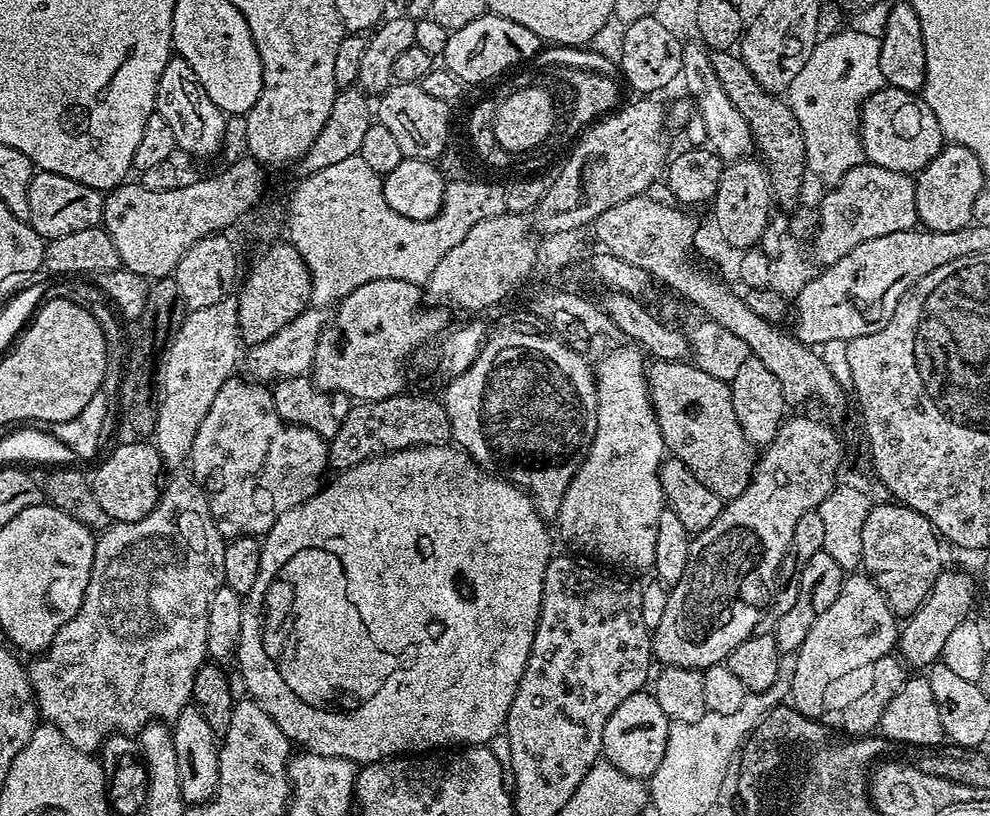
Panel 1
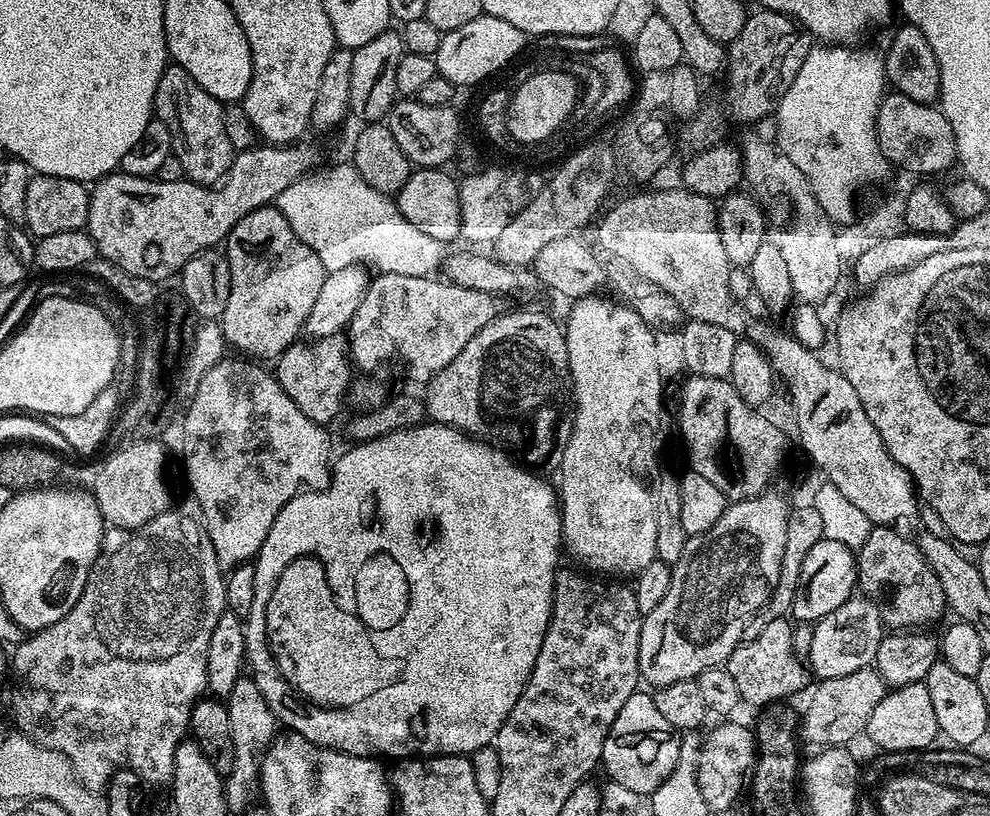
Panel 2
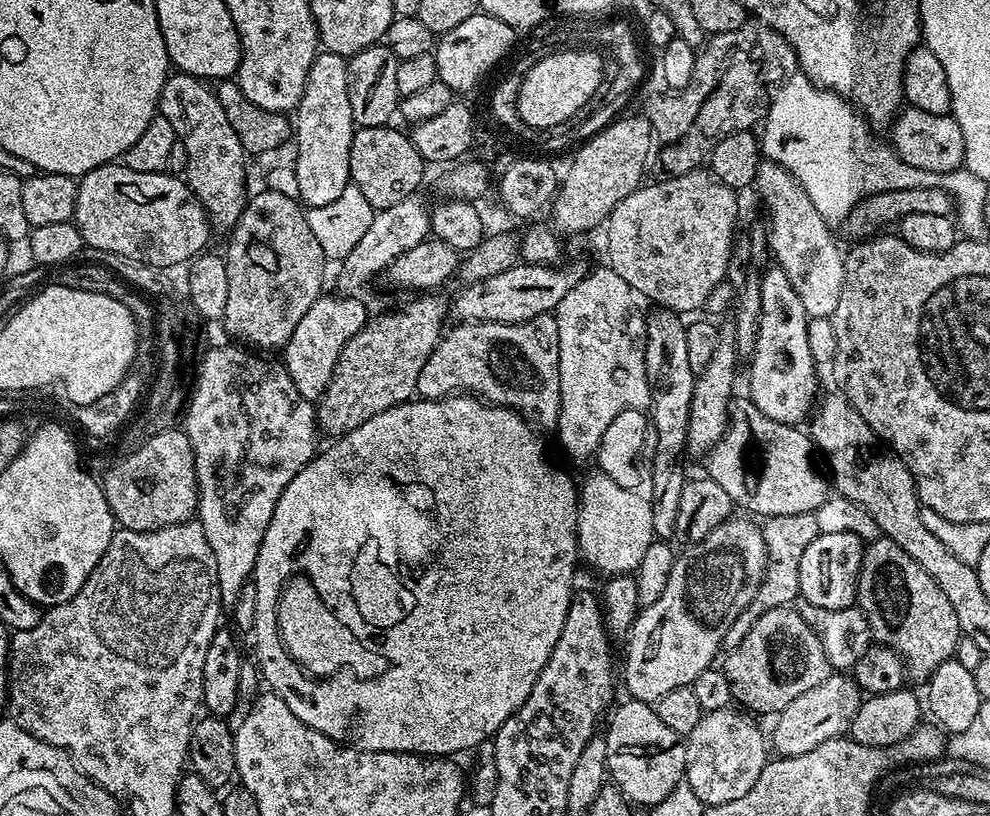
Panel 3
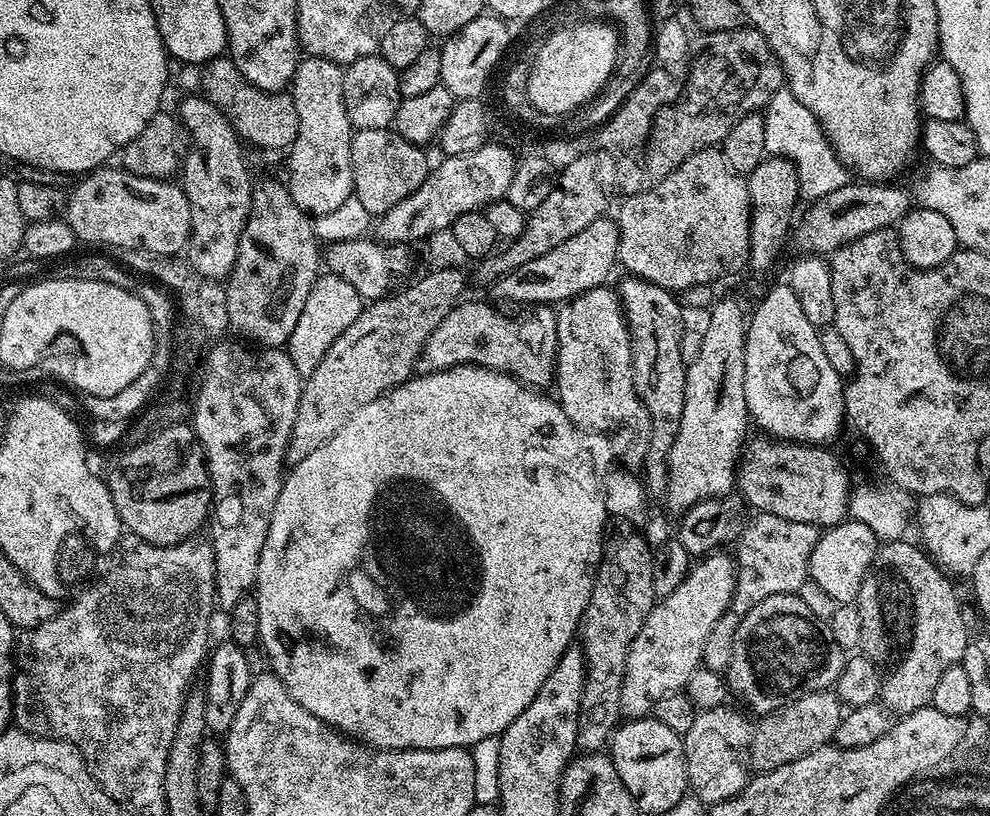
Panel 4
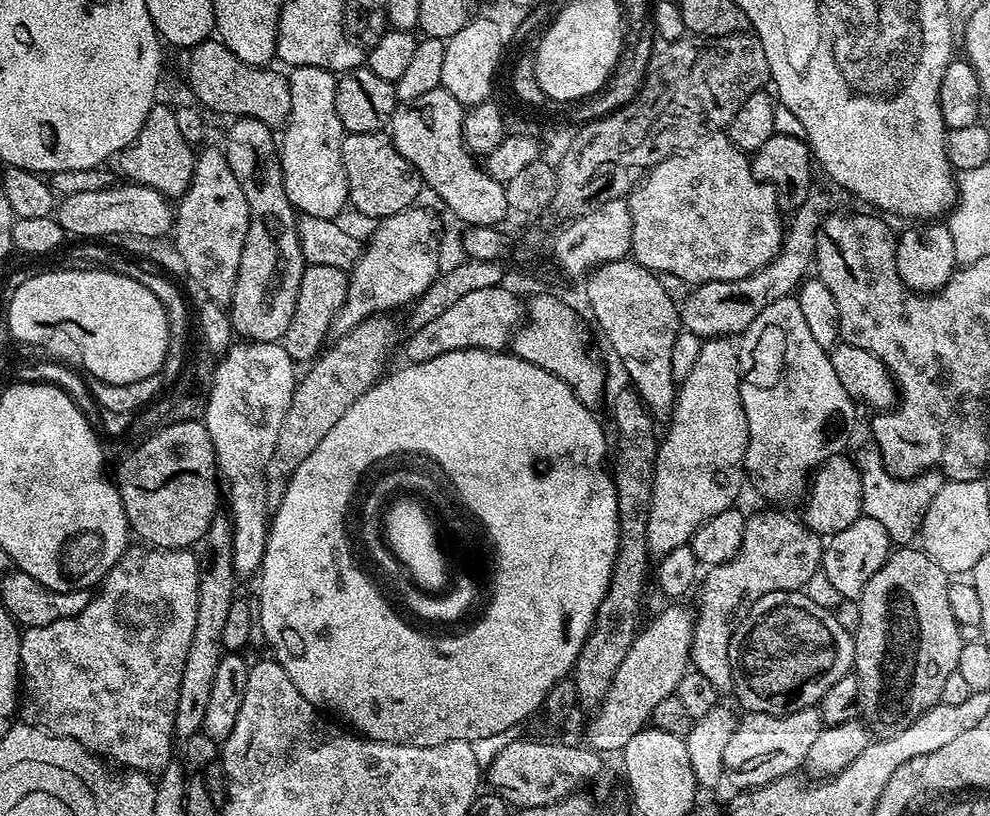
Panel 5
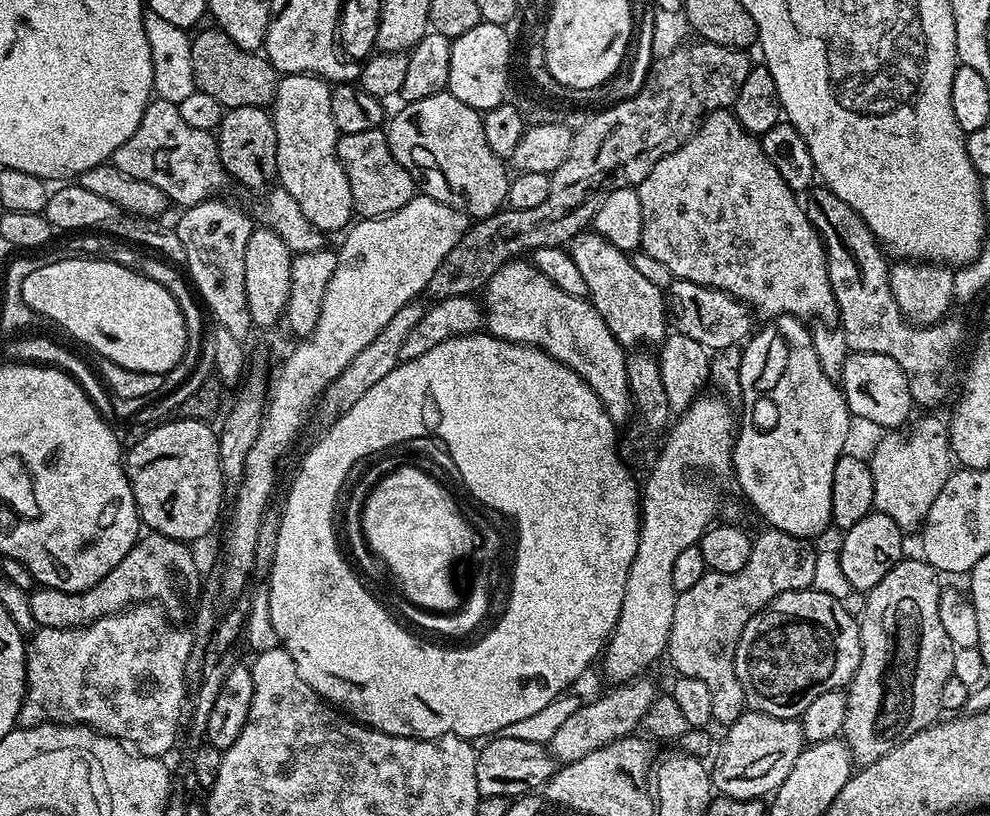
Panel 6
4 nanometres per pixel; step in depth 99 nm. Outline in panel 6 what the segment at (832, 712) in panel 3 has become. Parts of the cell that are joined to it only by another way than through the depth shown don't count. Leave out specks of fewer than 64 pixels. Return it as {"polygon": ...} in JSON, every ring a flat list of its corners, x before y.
{"polygon":[[746,710,732,724,727,725,725,732,728,733,716,757,714,752,710,760,712,786,720,796,729,796,735,800,771,797,776,788,786,782,790,766,798,762,798,754,806,747,799,719,774,718,770,714,751,710]]}

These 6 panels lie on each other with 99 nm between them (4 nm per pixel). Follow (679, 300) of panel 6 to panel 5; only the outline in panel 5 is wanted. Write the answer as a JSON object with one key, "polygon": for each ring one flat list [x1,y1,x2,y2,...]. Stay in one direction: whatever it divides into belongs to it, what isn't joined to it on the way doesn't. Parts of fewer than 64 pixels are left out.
{"polygon":[[814,190,806,198,804,205,797,212,791,213,780,252,765,268,759,268,746,278,715,280,695,285,689,296,679,305,683,331,693,332,701,338,736,338,746,331,766,306,784,297,791,297,813,267,816,258,816,236,820,232,821,220,826,214,841,207,841,193,836,192]]}

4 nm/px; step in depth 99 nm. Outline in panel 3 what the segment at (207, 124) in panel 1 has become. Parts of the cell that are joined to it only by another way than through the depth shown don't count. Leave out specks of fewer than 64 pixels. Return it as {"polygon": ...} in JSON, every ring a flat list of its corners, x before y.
{"polygon":[[176,70,162,86,158,112,166,118,166,122,170,122,170,126,174,126,178,144,188,155,186,183,208,213,211,227,215,231,217,228,218,231,224,232,223,234,231,233,242,210,248,205,250,191,248,192,247,186,244,185,248,180,248,172,244,169,246,153,242,142,238,142,238,134,234,134,234,126,230,126,230,118,226,118,226,110,220,104,220,99,207,83,200,81,196,76,188,76,185,72]]}

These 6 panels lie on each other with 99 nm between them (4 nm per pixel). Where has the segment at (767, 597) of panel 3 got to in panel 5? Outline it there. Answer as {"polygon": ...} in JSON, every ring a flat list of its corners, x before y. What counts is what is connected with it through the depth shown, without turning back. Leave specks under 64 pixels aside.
{"polygon":[[756,512,745,519,742,546,734,559,725,564,711,565,703,573,702,583,698,588,700,601,694,604,690,664,694,671,703,674,714,685,717,694,733,691,730,638,734,630,744,621,744,615,754,606,754,602,758,602,758,598,766,594,801,591,815,572,821,571,820,560,824,557,824,546,825,541,822,537,817,532,811,532,799,519,791,520,780,512]]}

